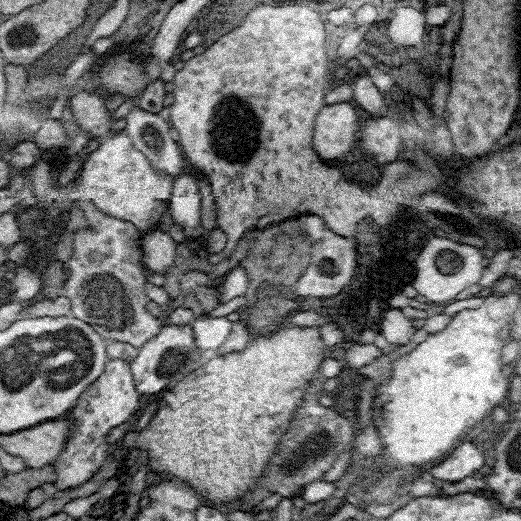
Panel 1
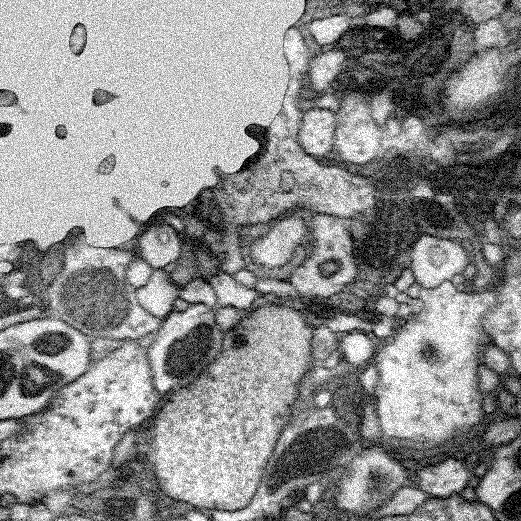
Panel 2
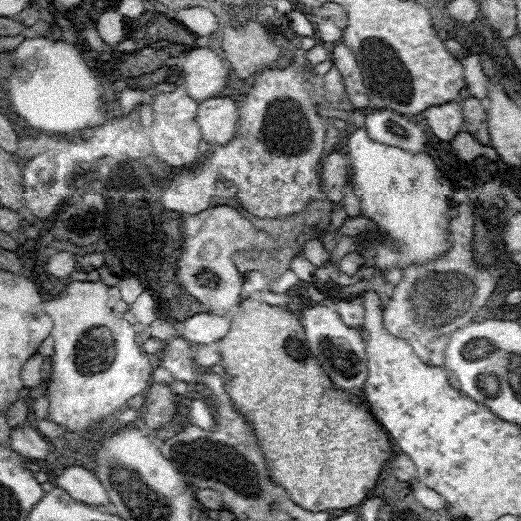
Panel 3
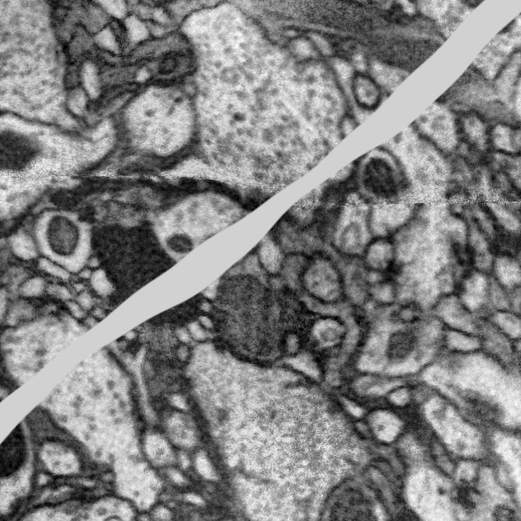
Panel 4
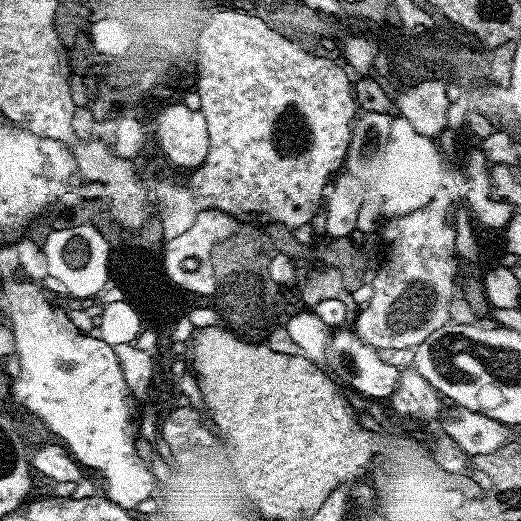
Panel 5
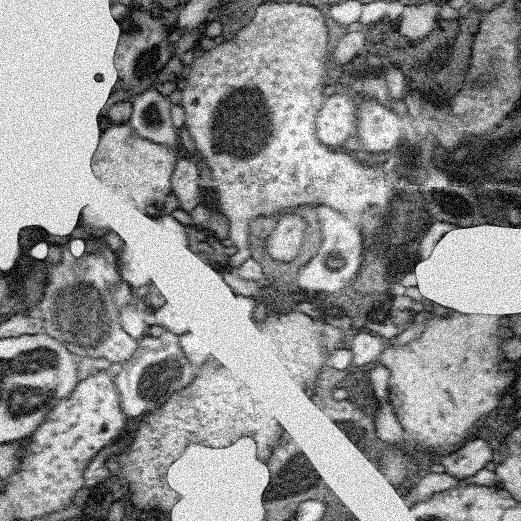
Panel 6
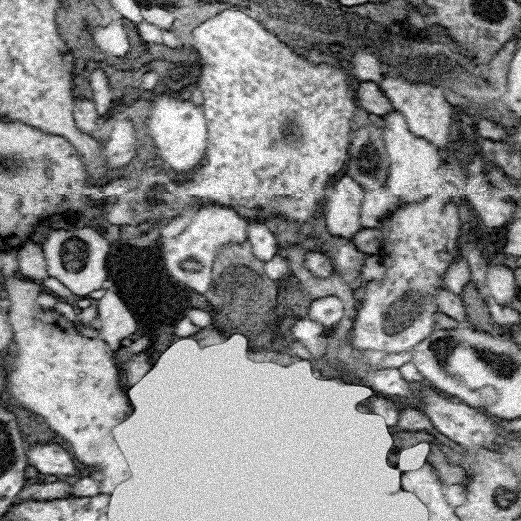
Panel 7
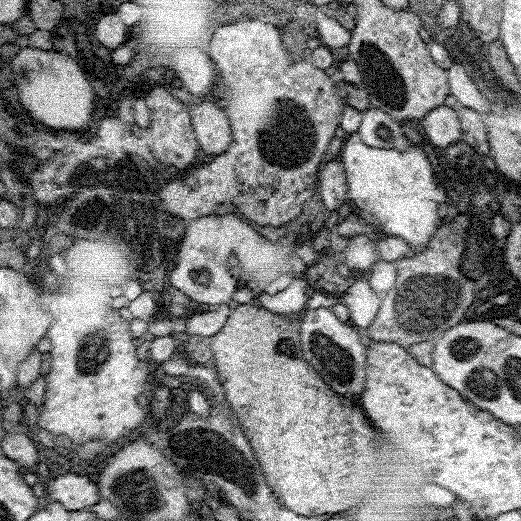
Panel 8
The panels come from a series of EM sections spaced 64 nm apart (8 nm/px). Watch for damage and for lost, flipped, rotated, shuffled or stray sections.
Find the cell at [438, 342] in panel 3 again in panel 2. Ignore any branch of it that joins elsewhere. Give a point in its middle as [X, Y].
[100, 346]

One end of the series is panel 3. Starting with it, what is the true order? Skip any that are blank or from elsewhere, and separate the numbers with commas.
3, 8, 2, 6, 1, 5, 7, 4

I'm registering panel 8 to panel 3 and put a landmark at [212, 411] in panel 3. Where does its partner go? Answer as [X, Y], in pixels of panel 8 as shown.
[212, 405]

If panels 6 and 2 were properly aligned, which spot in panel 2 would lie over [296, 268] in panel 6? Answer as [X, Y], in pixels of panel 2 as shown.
[293, 272]

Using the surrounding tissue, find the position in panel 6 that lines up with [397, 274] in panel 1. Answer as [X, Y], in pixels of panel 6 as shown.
[403, 261]

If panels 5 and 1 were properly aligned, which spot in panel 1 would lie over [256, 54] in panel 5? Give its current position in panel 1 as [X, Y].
[267, 47]

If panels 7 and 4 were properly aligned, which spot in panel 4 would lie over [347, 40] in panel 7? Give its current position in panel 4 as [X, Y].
[340, 26]

